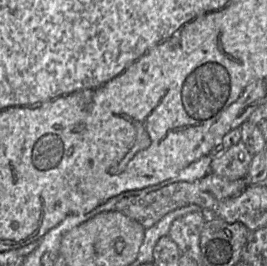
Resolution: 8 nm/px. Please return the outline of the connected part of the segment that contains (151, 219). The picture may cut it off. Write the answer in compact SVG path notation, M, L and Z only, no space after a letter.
M208 173L194 182L177 182L143 195L121 199L114 206L114 210L135 220L147 229L155 225L169 212L192 204L201 207L205 215L211 215L211 211L218 203L239 195L246 187L247 183L244 178L229 180L213 173Z

